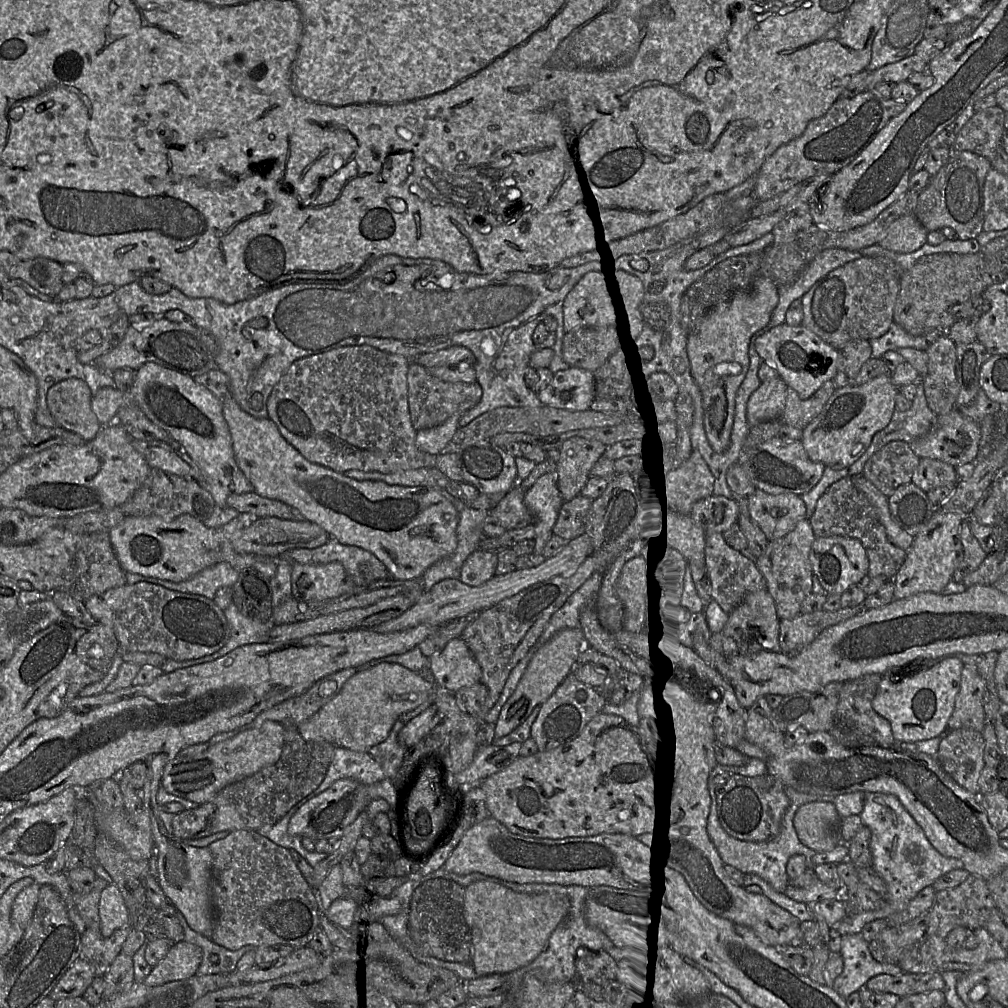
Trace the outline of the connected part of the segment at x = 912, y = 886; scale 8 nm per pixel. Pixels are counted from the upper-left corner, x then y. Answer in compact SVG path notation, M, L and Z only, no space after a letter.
M865 792L863 810L859 815L863 825L871 831L872 868L886 882L888 898L882 909L846 916L836 926L842 936L859 934L867 923L876 919L887 919L890 915L904 910L922 889L932 886L939 877L949 871L963 868L962 861L943 856L932 846L920 825L895 795Z

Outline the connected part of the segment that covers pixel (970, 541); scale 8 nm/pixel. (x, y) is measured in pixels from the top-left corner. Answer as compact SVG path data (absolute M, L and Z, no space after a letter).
M969 516L961 523L960 538L964 555L952 578L957 583L963 583L964 578L975 571L988 555L971 531Z

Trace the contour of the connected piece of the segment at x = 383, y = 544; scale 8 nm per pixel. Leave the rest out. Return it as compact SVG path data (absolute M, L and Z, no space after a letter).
M218 368L196 376L194 381L222 402L236 463L257 494L296 508L306 520L322 527L340 543L369 551L385 565L391 578L396 580L420 579L430 566L455 552L459 511L438 490L426 486L407 487L383 481L356 480L310 462L285 440L270 418L255 418L240 408L230 392L230 378Z

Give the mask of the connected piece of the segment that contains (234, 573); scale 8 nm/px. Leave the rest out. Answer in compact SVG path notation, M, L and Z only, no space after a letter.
M223 562L208 567L191 578L181 582L143 576L132 572L126 572L126 580L128 584L145 581L161 585L170 590L198 594L213 600L218 589L222 587L233 587L239 574L240 572L232 568L230 564Z

